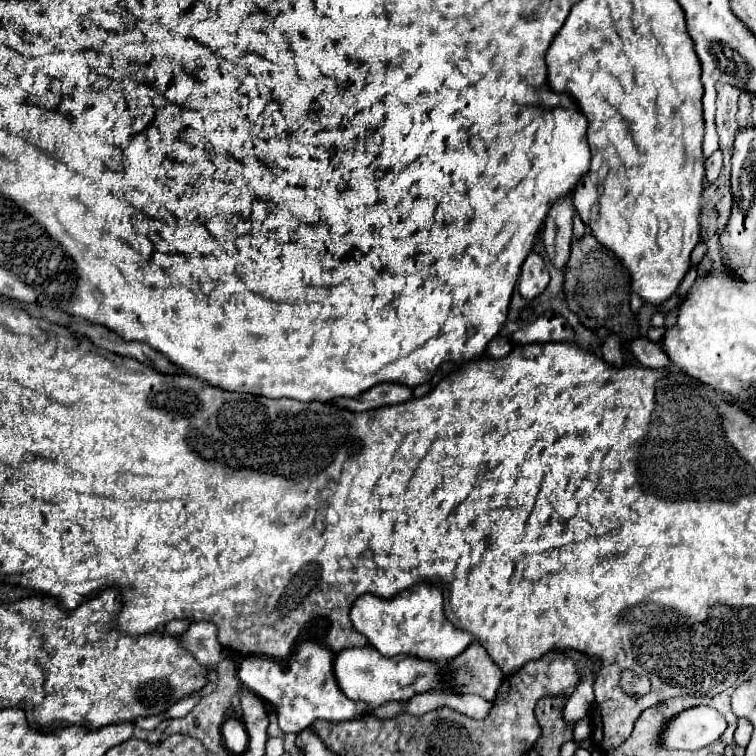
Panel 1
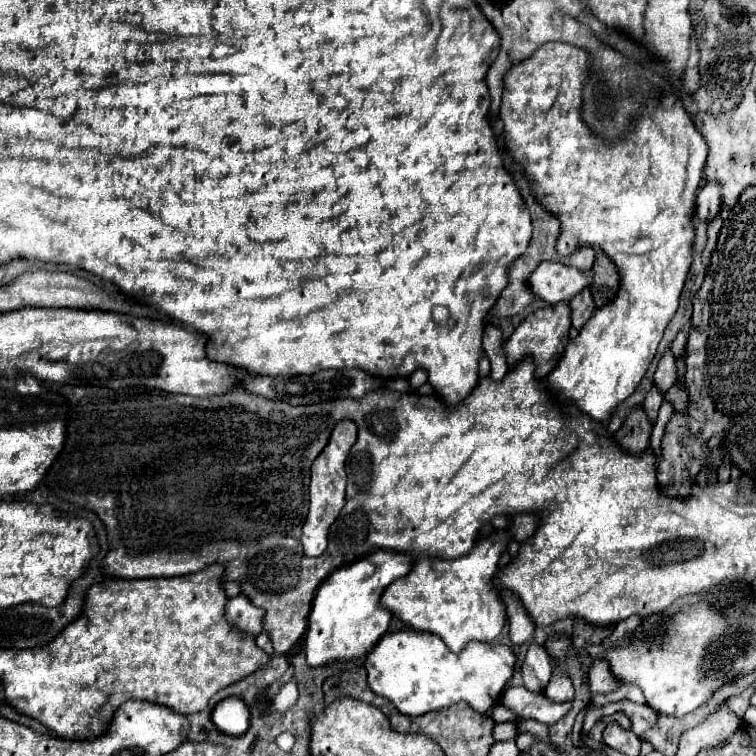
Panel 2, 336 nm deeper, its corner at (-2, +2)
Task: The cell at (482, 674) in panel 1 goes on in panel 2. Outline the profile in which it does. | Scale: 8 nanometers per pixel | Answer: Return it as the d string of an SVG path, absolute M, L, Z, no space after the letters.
M515 722L495 724L495 726L493 726L493 736L495 736L495 740L513 740L513 738L517 736Z

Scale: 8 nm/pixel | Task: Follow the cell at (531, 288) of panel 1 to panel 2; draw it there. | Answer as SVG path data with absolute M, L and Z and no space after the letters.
M541 262L529 278L535 296L549 304L569 302L573 296L589 288L589 278L579 268L559 262Z

